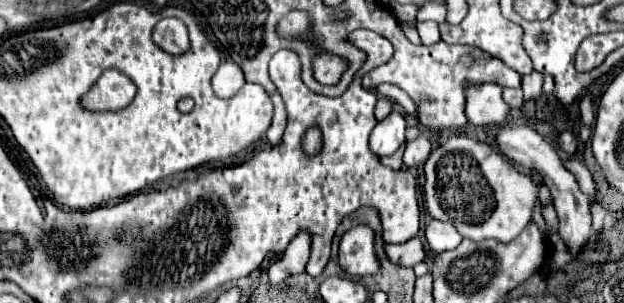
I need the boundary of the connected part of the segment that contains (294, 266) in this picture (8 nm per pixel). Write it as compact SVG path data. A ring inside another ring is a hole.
M302 230L298 232L292 242L288 244L288 248L284 250L282 258L272 263L268 269L268 277L270 282L283 282L284 278L292 276L292 274L302 274L306 268L306 262L310 258L310 246L312 246L312 238L310 232Z

